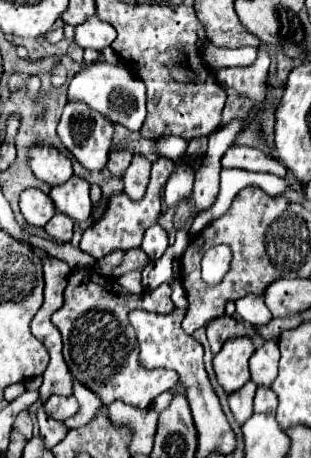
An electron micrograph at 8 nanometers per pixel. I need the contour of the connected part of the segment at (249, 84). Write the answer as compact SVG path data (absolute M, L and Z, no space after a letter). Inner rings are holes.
M259 46L255 64L245 68L219 68L216 80L223 88L235 88L239 92L247 92L253 100L261 102L265 96L267 70L269 70L269 52L265 52L265 48Z

